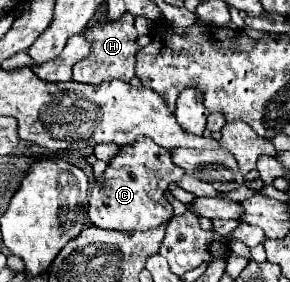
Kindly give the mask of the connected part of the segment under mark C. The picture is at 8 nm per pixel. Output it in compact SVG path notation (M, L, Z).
M148 138L136 140L136 144L124 146L118 156L108 164L104 172L104 180L94 184L88 198L88 218L94 226L106 230L120 230L120 232L142 232L158 228L166 224L174 210L164 198L170 182L178 182L184 178L185 170L172 162L168 150L152 144Z

